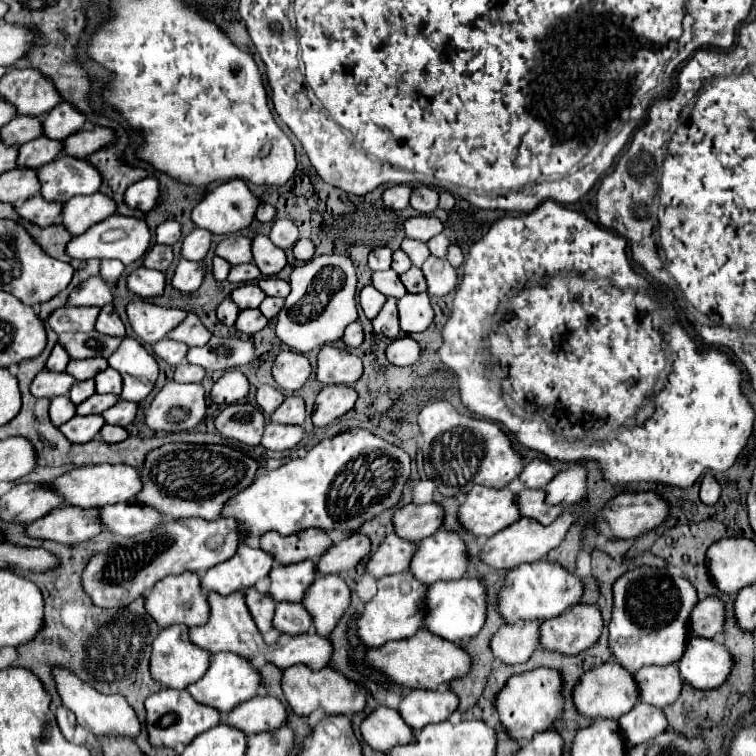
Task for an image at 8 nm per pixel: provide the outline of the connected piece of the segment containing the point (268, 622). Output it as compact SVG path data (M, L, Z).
M255 587L245 589L247 595L247 607L253 615L253 621L257 625L257 629L261 631L261 635L273 631L273 615L275 615L275 605L273 599L267 597L267 593L259 593Z

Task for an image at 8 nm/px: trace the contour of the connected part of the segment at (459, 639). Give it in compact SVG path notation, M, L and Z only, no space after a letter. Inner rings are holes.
M457 579L457 581L441 581L429 585L427 599L425 599L425 629L431 633L453 641L453 643L465 643L481 627L485 625L487 615L487 587L479 579Z

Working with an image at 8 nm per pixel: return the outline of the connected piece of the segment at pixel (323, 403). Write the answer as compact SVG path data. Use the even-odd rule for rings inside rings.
M327 385L319 391L315 401L315 413L313 413L313 425L325 427L333 423L337 417L353 409L357 401L357 391L349 385Z

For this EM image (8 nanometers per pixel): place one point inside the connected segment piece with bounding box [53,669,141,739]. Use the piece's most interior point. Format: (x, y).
(101, 714)

